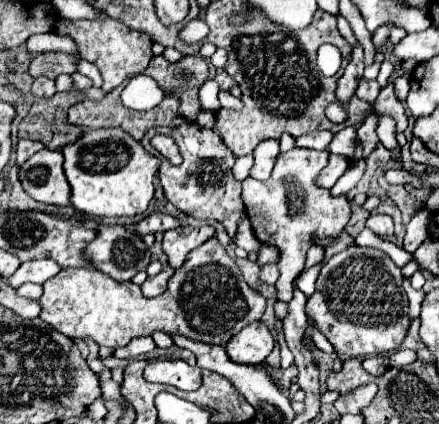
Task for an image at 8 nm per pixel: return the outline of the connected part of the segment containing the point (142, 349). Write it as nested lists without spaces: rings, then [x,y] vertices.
[[[145,336],[145,338],[137,338],[137,340],[131,340],[125,348],[117,348],[113,352],[115,358],[137,358],[141,354],[147,354],[155,350],[155,342],[151,336]]]

